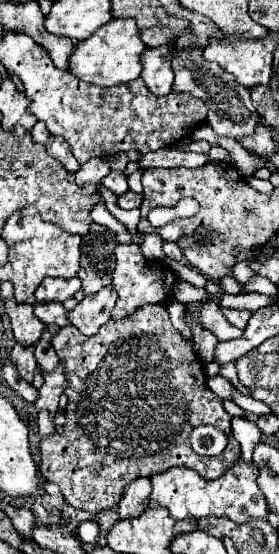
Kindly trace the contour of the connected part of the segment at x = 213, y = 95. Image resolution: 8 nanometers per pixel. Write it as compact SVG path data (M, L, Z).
M177 39L169 43L171 45L171 65L175 73L175 83L173 83L173 93L189 93L197 99L201 99L207 109L209 117L207 123L213 127L217 135L229 135L229 137L241 137L241 135L251 135L255 131L255 125L261 121L251 97L249 89L239 85L233 75L229 75L225 69L221 69L213 61L203 59L203 49L199 47L187 47L187 49L177 49Z

